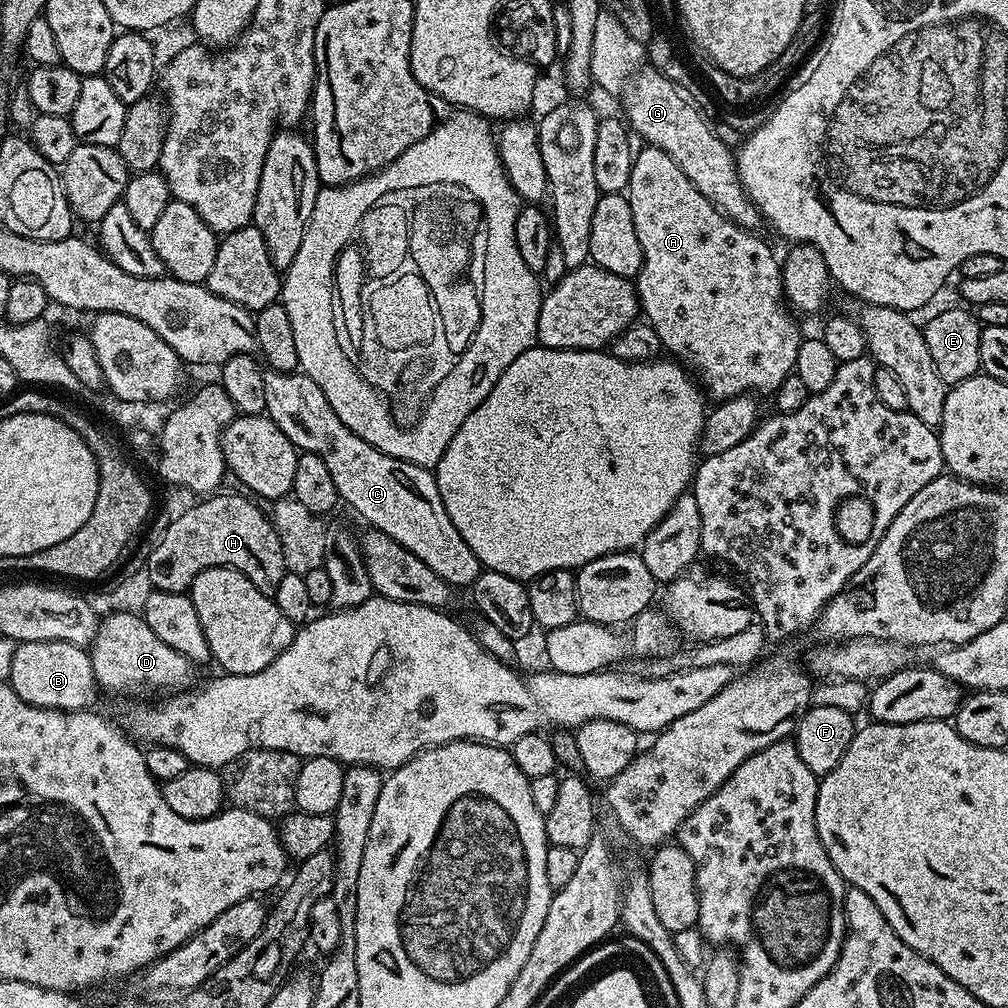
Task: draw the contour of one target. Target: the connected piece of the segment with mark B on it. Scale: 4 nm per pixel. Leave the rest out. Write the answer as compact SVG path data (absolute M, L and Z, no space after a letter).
M61 640L17 643L6 676L22 702L39 708L78 712L87 709L91 705L88 703L91 702L92 695L98 692L91 655L81 645Z

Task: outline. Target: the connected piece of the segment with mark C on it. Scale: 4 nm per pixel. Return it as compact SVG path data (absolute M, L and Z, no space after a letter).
M299 370L265 371L264 385L267 416L276 423L278 430L282 430L282 434L286 434L286 438L290 438L290 442L297 450L318 454L318 458L326 462L327 468L330 469L330 478L334 478L334 486L341 501L345 505L348 503L368 523L369 529L386 534L394 538L394 542L406 546L406 550L410 550L414 558L422 558L422 562L426 562L426 566L430 566L434 574L438 574L447 584L457 589L467 589L480 577L482 571L480 559L476 557L474 550L470 550L470 546L466 546L454 522L450 522L450 514L446 514L442 494L438 494L438 482L433 469L423 468L414 462L406 462L402 458L394 458L390 454L382 454L382 450L358 438L358 434L354 434L354 430L350 430L346 422L342 422L342 418L334 414L330 402L326 402L326 394L322 394L322 386L318 386L314 378L304 375Z

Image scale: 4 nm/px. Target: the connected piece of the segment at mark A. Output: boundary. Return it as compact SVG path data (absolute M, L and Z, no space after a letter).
M644 146L641 149L641 152L639 149L635 153L632 162L632 173L626 195L630 202L630 214L634 214L634 230L638 233L638 242L642 242L642 266L640 267L640 275L635 277L634 283L638 289L643 319L651 324L652 329L658 334L663 351L671 354L679 363L691 369L701 389L711 399L713 396L713 401L723 402L733 400L735 396L761 394L760 392L775 393L776 387L786 377L793 375L798 358L798 346L802 339L800 328L796 325L795 318L797 319L797 317L790 311L789 305L784 299L784 273L781 261L778 256L776 260L771 246L766 241L759 240L755 236L757 234L755 231L739 228L719 208L713 206L692 185L690 178L686 178L686 174L682 174L682 170L678 170L678 166L674 162L674 158L670 158L670 154L651 146Z

